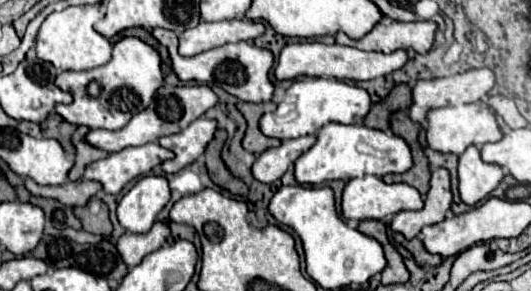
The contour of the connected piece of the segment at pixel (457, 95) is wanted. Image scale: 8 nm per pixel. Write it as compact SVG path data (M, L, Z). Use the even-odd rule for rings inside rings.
M489 68L469 70L449 78L417 80L413 86L413 104L409 106L409 116L415 122L423 122L431 108L479 102L493 88L493 82L495 76Z

